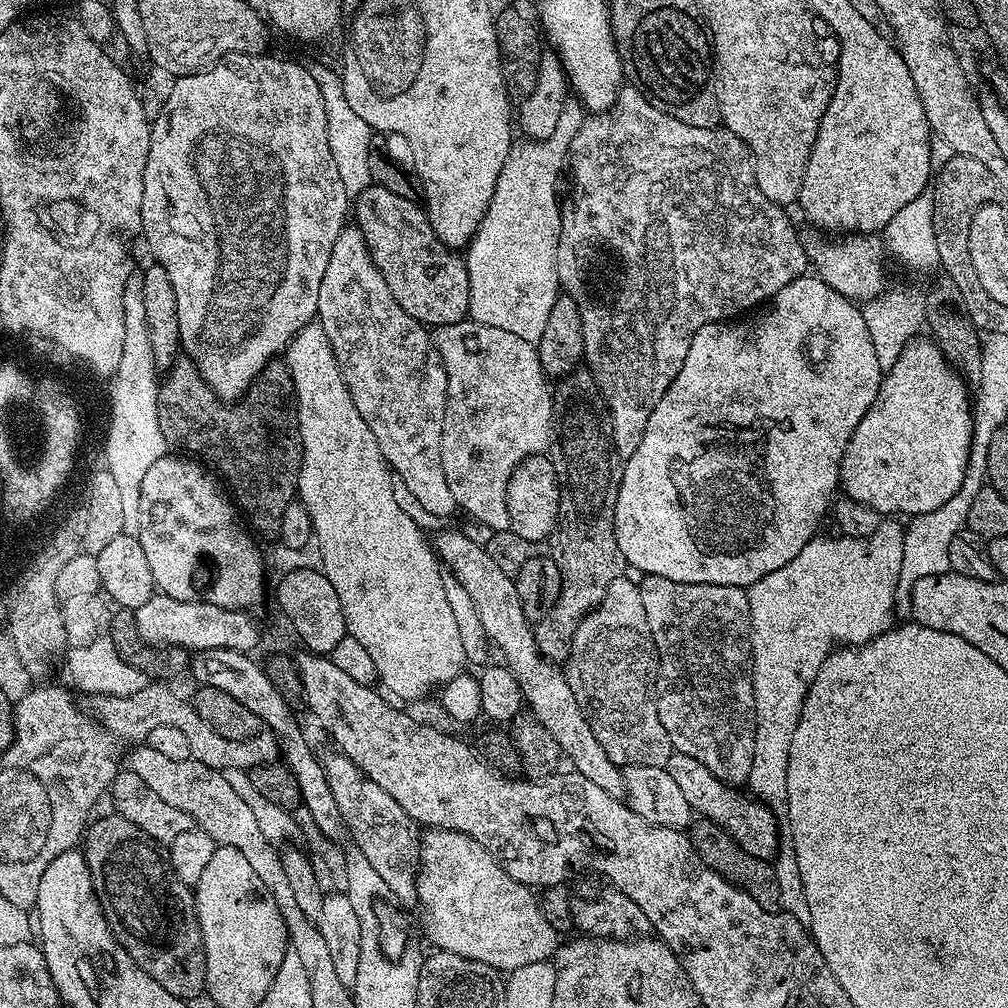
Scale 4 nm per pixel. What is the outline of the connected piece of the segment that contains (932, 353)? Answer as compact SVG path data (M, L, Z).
M920 339L908 342L894 366L883 373L878 394L874 402L870 402L870 410L862 414L862 422L854 426L854 434L850 434L850 442L840 463L839 487L847 499L862 502L875 512L895 514L900 518L938 510L938 506L954 498L968 469L972 445L974 404L970 399L969 385L935 340Z

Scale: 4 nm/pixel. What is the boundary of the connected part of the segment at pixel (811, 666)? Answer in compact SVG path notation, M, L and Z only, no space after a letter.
M884 518L881 519L880 529L869 536L817 534L809 544L802 546L798 558L793 558L786 562L786 566L774 570L774 574L766 574L766 578L754 582L747 589L752 615L752 685L756 699L756 741L754 766L750 766L746 788L749 793L757 792L752 794L773 810L779 809L779 804L781 807L788 803L786 766L790 762L790 742L794 738L794 730L798 730L798 718L802 718L806 694L816 680L824 659L839 644L864 644L893 627L898 574L902 570L904 529L905 525L899 519Z

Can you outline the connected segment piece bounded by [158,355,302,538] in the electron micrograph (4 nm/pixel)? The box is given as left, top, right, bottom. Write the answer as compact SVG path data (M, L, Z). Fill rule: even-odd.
M181 355L173 362L171 368L167 369L165 376L168 377L165 380L163 377L158 384L158 411L160 429L167 443L172 446L177 444L178 447L193 452L193 454L188 453L193 457L201 456L196 458L203 461L209 469L217 468L224 475L223 483L226 488L228 483L227 491L234 497L235 507L243 513L246 520L248 515L247 523L257 537L279 537L282 513L286 511L286 506L293 504L298 496L296 487L302 466L302 438L296 413L296 391L287 363L273 362L266 365L252 381L247 392L235 402L225 402L216 396L189 356Z

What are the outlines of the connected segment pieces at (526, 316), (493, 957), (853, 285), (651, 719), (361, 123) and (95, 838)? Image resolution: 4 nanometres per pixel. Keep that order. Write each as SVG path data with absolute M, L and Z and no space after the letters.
M569 102L565 104L562 118L558 126L554 126L554 134L550 134L550 138L524 142L521 148L520 145L513 147L502 166L494 198L466 249L470 278L468 316L486 326L498 326L498 330L507 330L518 338L526 338L526 342L535 345L542 338L550 310L562 292L556 269L562 215L560 200L556 197L556 183L560 180L560 171L565 171L570 142L574 142L574 134L578 134L585 119L585 109L579 103Z
M429 828L423 833L422 863L418 868L416 899L418 901L418 908L424 911L424 932L436 943L435 947L439 949L439 951L453 952L467 960L477 960L486 966L495 968L496 971L501 974L518 970L518 966L530 966L530 962L552 960L562 943L561 937L554 930L554 926L550 926L546 914L540 909L540 901L534 895L533 889L529 888L526 884L519 884L514 878L510 878L510 874L506 874L504 867L501 866L482 845L478 842L474 842L474 838L470 838L461 832L446 830L445 828Z
M844 234L839 238L807 241L806 251L815 275L848 300L867 302L885 291L885 241L876 234Z
M621 578L611 584L597 608L593 608L580 621L572 639L572 651L569 652L566 661L566 675L570 690L574 690L598 742L602 742L602 750L610 754L615 764L663 768L674 749L658 718L655 694L658 671L656 643L646 622L646 610L642 610L642 598L637 581L628 579Z
M324 64L307 65L308 72L318 82L318 90L322 90L322 103L326 105L326 126L330 134L330 154L334 154L334 166L338 166L338 178L342 178L342 186L346 186L349 198L355 198L373 183L370 174L370 150L374 147L372 127L350 107L344 89L344 77L339 71L327 68Z
M118 814L111 815L104 816L101 820L93 819L82 837L84 861L90 870L92 889L102 906L106 922L126 954L130 954L130 958L134 958L138 966L142 966L142 970L146 970L146 974L150 974L150 978L158 982L158 986L170 990L170 994L178 998L195 1001L195 996L199 992L203 993L206 988L206 958L202 930L196 917L193 889L174 875L161 845L151 840L142 830L138 830L134 822Z

